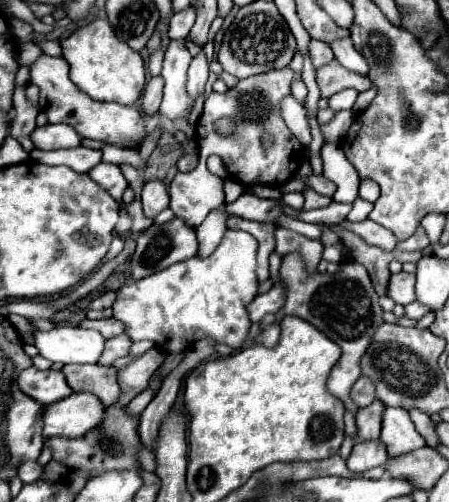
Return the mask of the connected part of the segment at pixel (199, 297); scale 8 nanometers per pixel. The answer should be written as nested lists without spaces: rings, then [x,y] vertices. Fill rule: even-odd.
[[[227,230],[219,248],[207,256],[193,256],[163,272],[155,272],[141,280],[131,280],[117,292],[113,316],[127,326],[127,336],[161,344],[165,352],[183,352],[199,338],[213,338],[219,344],[239,348],[251,328],[247,306],[259,290],[257,280],[257,242],[241,230]]]

